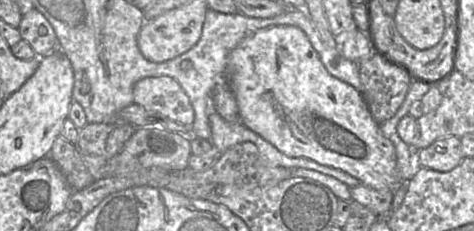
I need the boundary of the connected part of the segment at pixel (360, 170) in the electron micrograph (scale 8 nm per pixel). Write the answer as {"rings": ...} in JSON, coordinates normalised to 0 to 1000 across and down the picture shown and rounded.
{"rings":[[[612,108],[570,113],[549,126],[515,165],[481,238],[483,351],[494,403],[504,519],[525,558],[578,628],[597,667],[612,680],[635,680],[660,693],[673,710],[724,736],[759,784],[759,797],[795,823],[829,823],[844,792],[838,740],[838,667],[827,615],[814,597],[802,558],[802,537],[785,502],[774,446],[759,394],[745,372],[700,329],[679,273],[669,221],[660,208],[643,139]]]}

